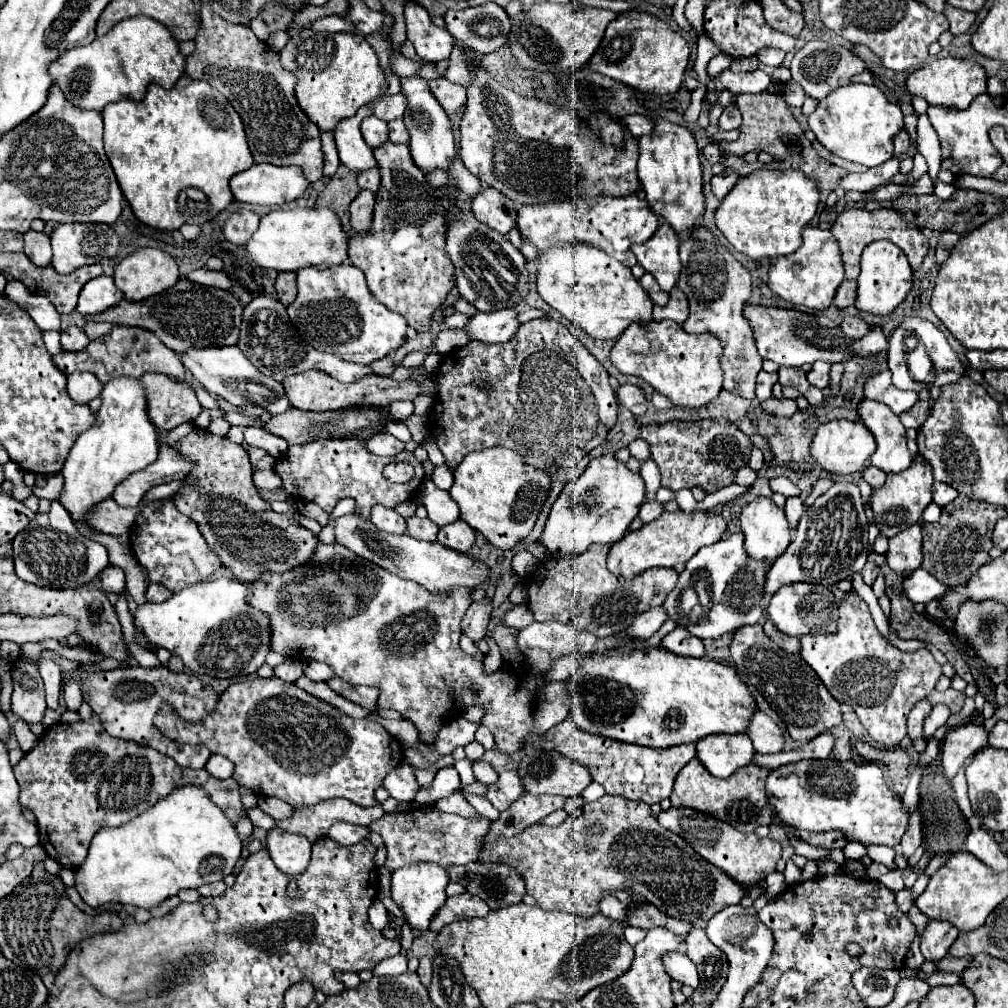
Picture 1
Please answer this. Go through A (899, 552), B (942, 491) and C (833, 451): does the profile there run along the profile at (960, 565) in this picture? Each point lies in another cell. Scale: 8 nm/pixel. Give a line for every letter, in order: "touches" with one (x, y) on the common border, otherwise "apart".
A: touches (921, 544)
B: touches (950, 501)
C: apart

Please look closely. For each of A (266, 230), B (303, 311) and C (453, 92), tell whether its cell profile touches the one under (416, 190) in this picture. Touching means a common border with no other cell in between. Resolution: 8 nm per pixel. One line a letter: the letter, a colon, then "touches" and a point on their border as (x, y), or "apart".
A: touches (347, 248)
B: touches (375, 296)
C: apart

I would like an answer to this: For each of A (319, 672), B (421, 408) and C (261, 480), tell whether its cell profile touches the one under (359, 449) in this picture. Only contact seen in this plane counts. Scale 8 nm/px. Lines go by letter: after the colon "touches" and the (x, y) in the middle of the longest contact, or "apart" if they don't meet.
A: apart
B: apart
C: touches (277, 475)

